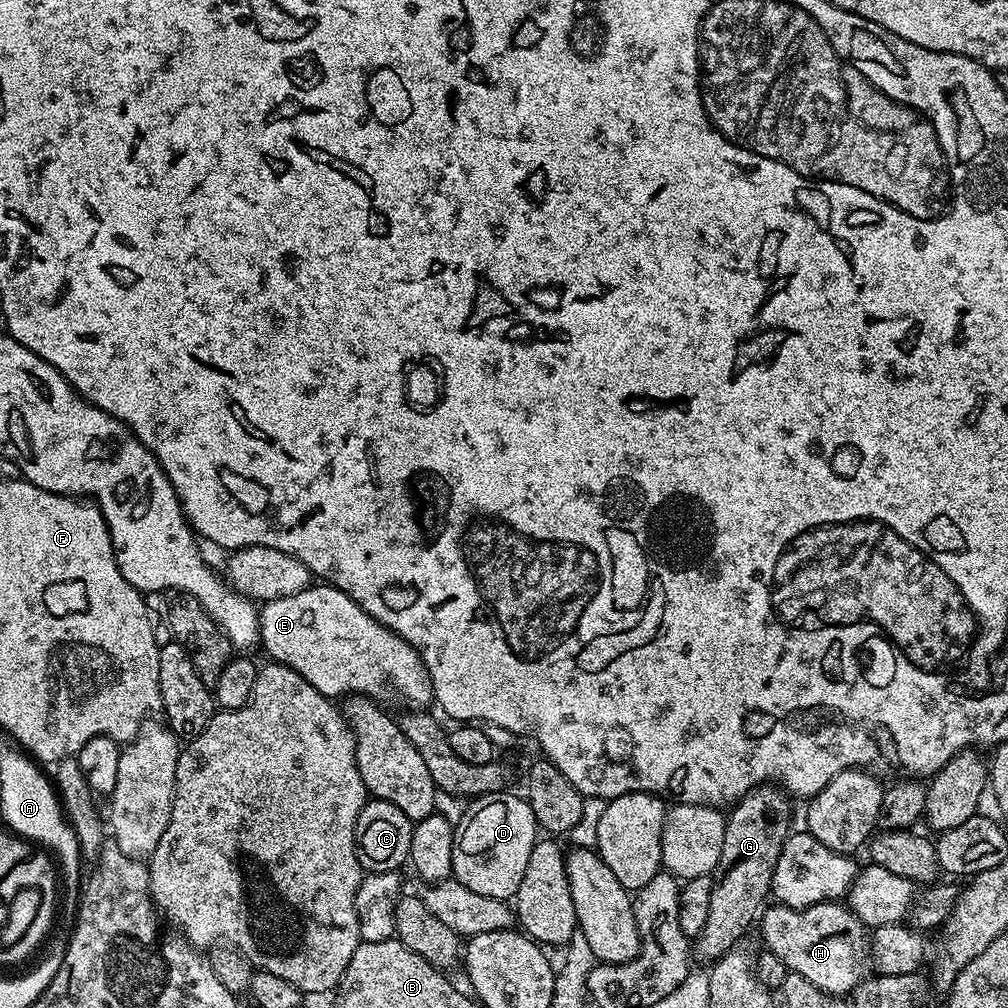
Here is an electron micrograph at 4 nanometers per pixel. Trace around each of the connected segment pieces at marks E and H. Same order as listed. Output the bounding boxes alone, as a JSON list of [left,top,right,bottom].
[[259,582,434,706],[758,902,866,996]]

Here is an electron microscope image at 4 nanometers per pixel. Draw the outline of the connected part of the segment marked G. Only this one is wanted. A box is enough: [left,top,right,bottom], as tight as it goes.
[694,786,790,962]

